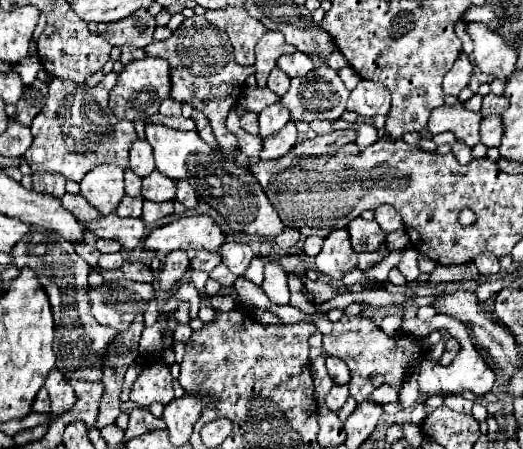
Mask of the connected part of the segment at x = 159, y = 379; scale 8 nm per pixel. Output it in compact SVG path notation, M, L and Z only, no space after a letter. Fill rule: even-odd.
M150 359L142 363L142 371L136 377L130 401L138 403L138 407L148 407L152 403L168 405L174 399L172 375L170 367L162 359Z

